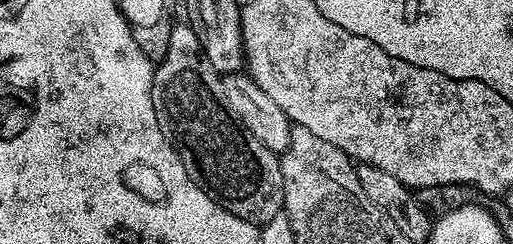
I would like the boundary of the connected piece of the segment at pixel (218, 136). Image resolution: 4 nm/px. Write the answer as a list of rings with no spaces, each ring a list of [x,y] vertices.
[[[175,23],[172,33],[168,35],[168,51],[157,62],[152,83],[152,107],[157,128],[164,137],[169,137],[174,150],[184,163],[184,171],[203,189],[220,207],[232,211],[240,219],[263,227],[272,218],[283,212],[284,179],[279,154],[268,151],[260,139],[253,137],[247,129],[232,115],[228,103],[224,99],[222,77],[205,57],[200,40],[195,31],[187,23]]]

